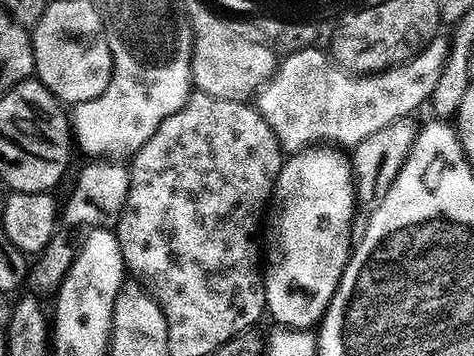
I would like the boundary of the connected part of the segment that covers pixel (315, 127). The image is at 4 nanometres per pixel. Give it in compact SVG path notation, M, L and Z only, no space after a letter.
M436 36L410 62L367 77L347 74L333 64L330 53L322 54L319 48L288 53L278 63L274 76L259 91L257 109L288 155L301 154L327 143L354 148L369 140L373 132L381 132L381 128L414 115L414 110L432 101L450 50L450 41Z

